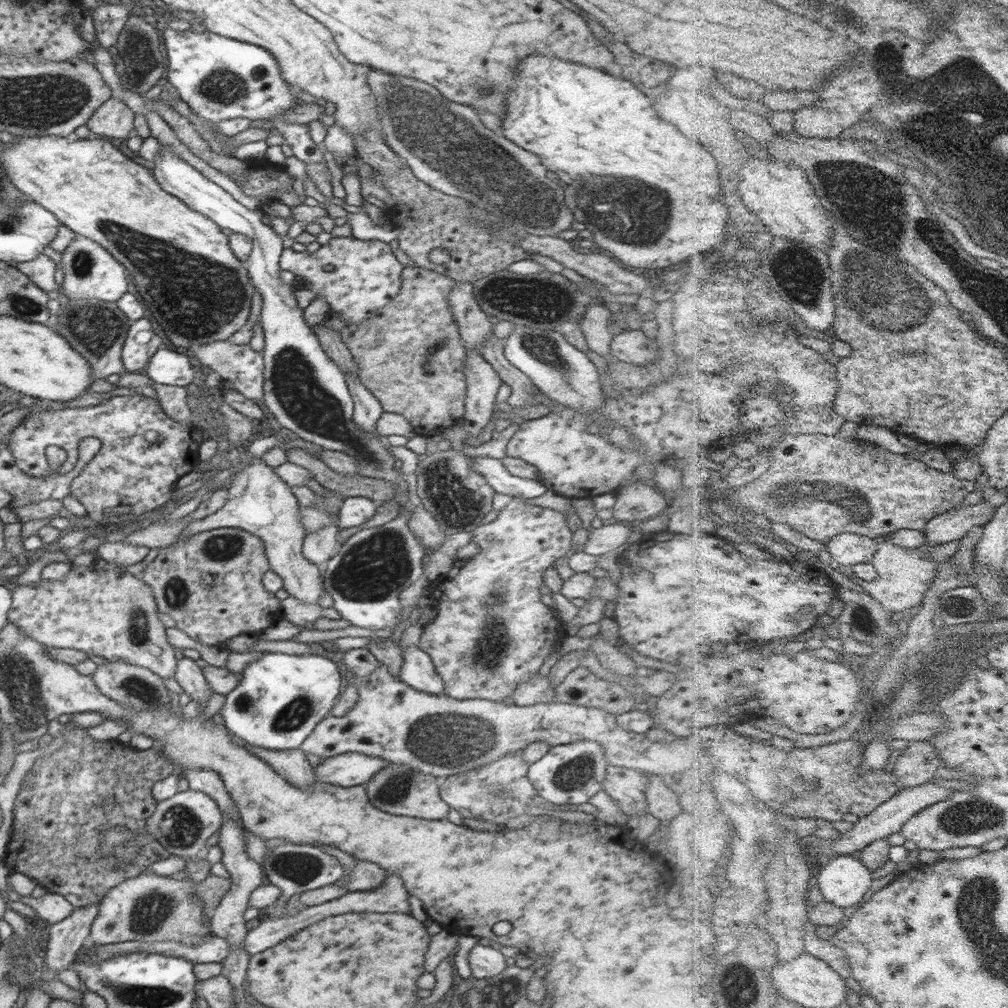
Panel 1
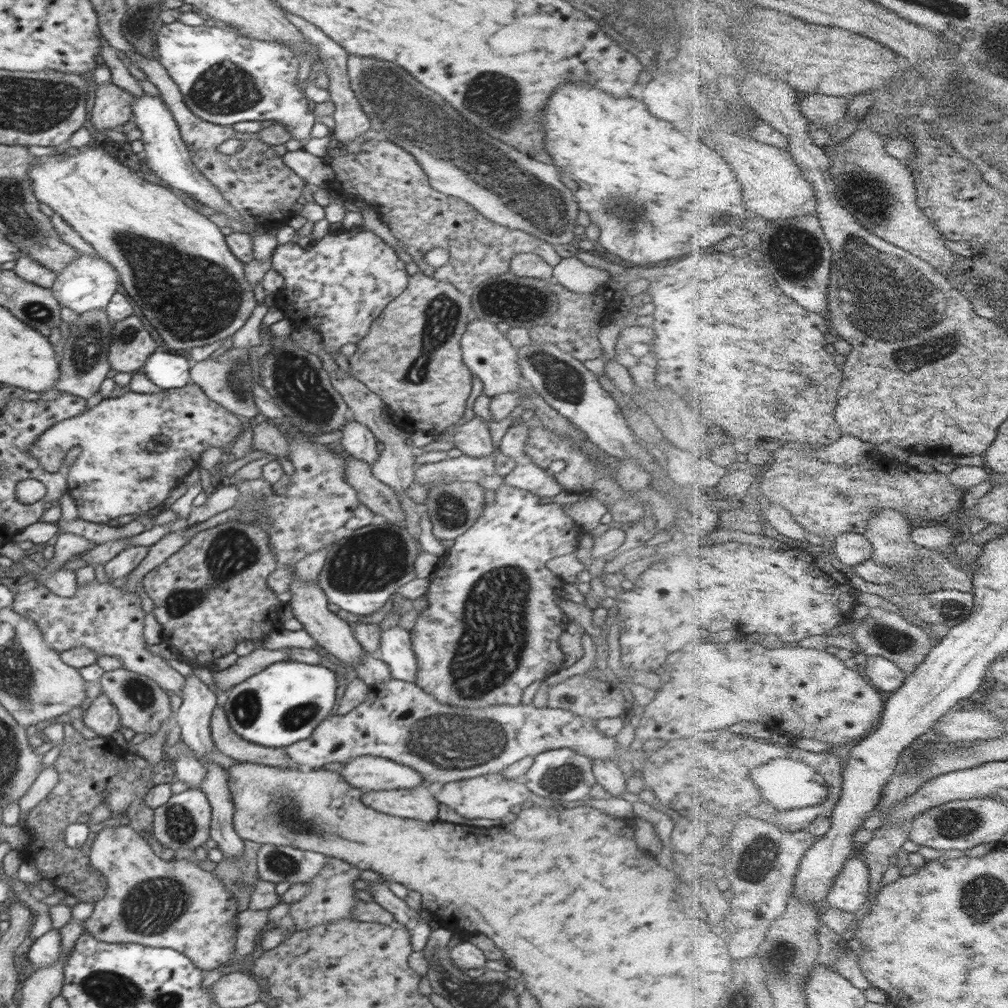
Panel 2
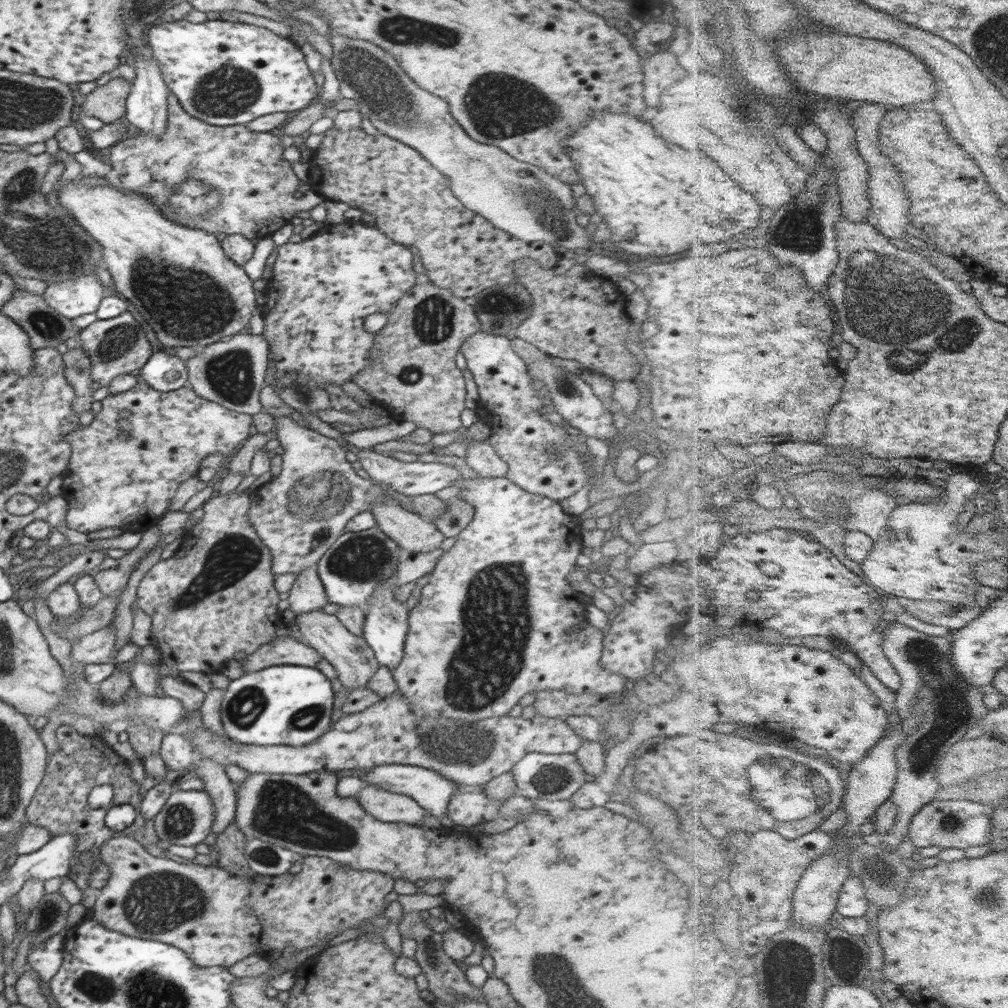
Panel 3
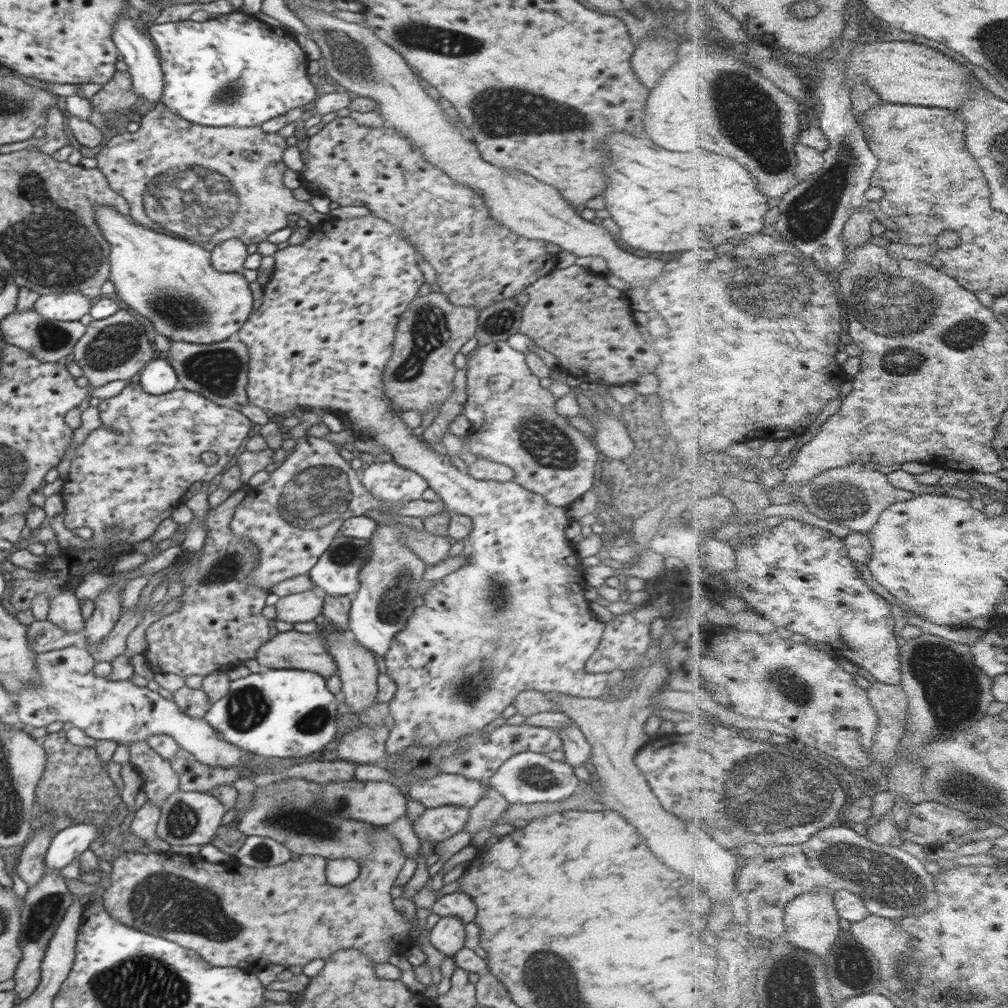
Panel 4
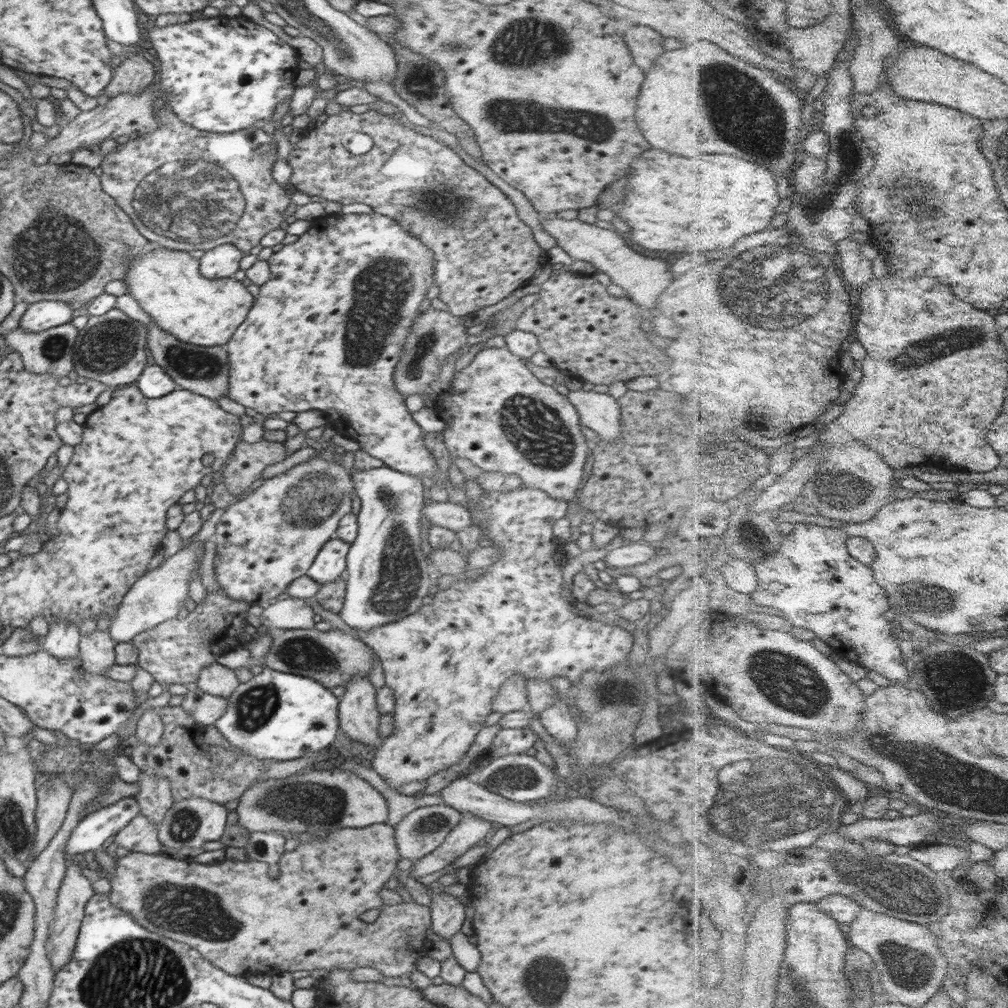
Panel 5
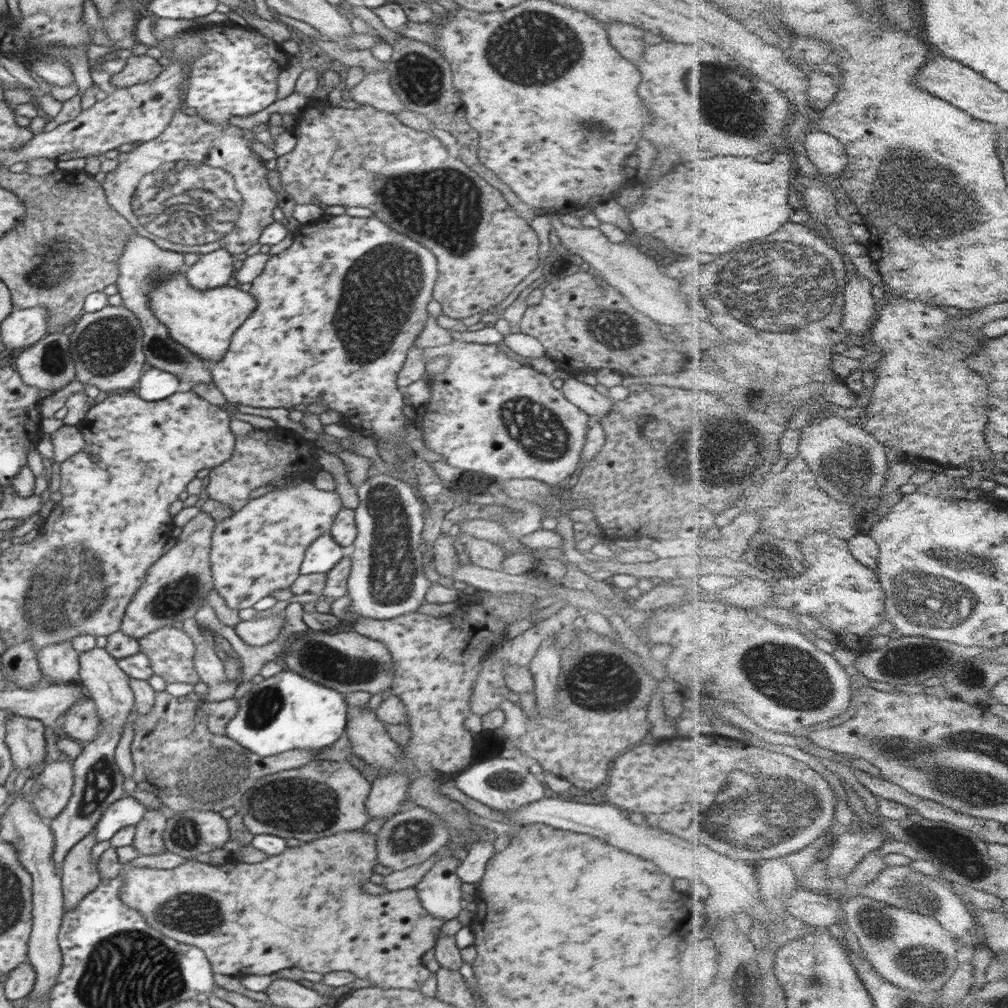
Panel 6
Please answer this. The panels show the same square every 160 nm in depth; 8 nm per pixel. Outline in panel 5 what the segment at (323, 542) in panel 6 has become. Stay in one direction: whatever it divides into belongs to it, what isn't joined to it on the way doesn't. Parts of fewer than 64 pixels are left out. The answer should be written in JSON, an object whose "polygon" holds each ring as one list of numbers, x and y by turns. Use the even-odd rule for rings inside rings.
{"polygon":[[332,538,322,546,312,566,308,568,309,576,321,586,327,583,337,583,340,576,346,574,346,558,351,544]]}

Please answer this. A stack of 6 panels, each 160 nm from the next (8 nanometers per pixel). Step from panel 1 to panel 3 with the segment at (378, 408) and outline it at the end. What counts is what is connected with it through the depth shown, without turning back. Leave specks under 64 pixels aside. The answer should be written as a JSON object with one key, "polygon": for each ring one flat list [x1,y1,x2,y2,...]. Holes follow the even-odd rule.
{"polygon":[[359,450,357,456,353,459,357,467,364,468,368,476,374,482,382,482,392,486,392,490,400,494,412,496,420,496,422,494,432,494,442,488,451,486,456,480,462,478,456,467,444,465,436,462,404,462,394,457,389,458,386,454,373,450]]}

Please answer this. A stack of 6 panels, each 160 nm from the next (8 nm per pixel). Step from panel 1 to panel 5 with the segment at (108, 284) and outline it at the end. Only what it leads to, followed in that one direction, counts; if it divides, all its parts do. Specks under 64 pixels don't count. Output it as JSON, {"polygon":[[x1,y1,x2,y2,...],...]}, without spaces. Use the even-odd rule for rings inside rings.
{"polygon":[[41,300,29,303,26,312,20,317,19,326,28,333,38,333,55,328,73,320,73,308,58,300]]}

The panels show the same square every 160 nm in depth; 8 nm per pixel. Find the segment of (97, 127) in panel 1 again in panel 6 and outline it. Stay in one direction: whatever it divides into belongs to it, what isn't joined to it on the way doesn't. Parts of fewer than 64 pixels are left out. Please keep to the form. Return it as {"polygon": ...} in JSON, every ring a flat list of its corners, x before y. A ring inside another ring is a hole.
{"polygon":[[134,56,126,60,126,67,118,74,112,74,110,83,117,89,150,82,164,70,163,61,150,56]]}

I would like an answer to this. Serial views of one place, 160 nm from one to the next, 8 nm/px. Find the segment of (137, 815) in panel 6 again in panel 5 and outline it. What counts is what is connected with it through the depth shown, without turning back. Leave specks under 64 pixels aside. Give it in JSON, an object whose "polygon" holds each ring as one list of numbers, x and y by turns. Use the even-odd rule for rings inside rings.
{"polygon":[[124,797,112,806,88,813,71,832,65,854,90,854,120,832,140,812,133,797]]}

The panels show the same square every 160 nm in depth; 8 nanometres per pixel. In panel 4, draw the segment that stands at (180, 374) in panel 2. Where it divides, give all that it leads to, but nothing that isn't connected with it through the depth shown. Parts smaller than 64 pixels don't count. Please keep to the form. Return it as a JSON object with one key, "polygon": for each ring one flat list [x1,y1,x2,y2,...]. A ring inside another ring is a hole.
{"polygon":[[158,356,150,361,137,377,144,392,160,396,178,388,179,380,168,360]]}

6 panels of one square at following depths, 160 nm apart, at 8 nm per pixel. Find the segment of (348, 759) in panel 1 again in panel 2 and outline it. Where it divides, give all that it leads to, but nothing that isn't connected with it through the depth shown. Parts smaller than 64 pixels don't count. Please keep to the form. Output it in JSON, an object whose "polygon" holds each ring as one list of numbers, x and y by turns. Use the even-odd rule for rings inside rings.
{"polygon":[[359,756,342,764,344,769,340,774,343,779,364,792,416,788,429,784,417,770,380,756]]}

